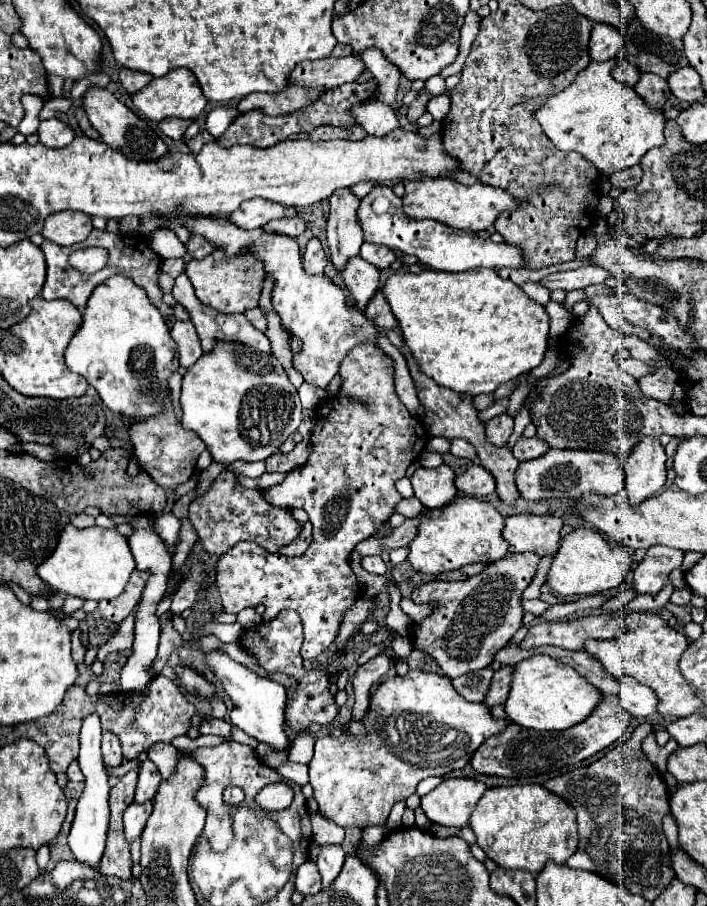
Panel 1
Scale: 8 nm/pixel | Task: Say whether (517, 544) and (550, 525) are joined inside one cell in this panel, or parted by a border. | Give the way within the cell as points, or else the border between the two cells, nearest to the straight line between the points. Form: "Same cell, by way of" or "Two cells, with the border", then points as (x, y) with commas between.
Same cell, by way of (531, 533)

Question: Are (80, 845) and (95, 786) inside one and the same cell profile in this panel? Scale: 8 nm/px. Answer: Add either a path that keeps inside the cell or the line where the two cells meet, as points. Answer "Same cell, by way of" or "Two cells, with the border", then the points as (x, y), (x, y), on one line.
Same cell, by way of (85, 816)

